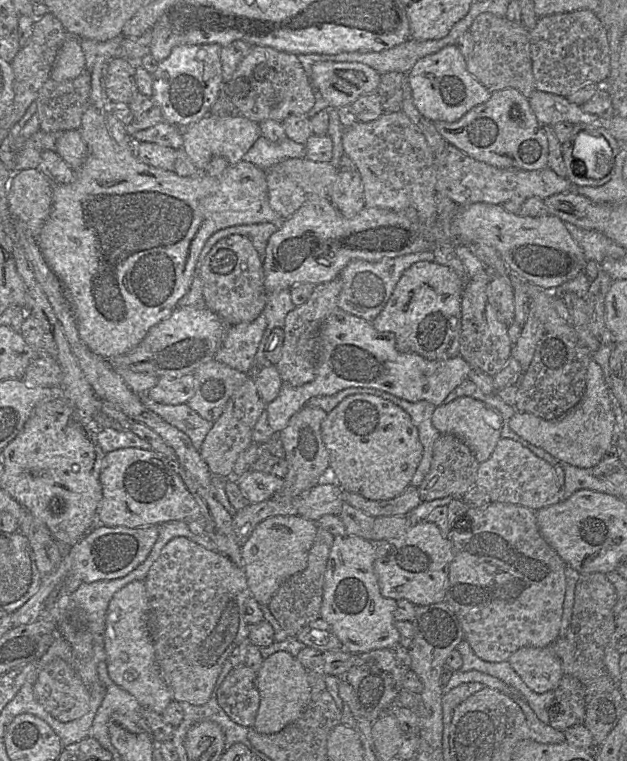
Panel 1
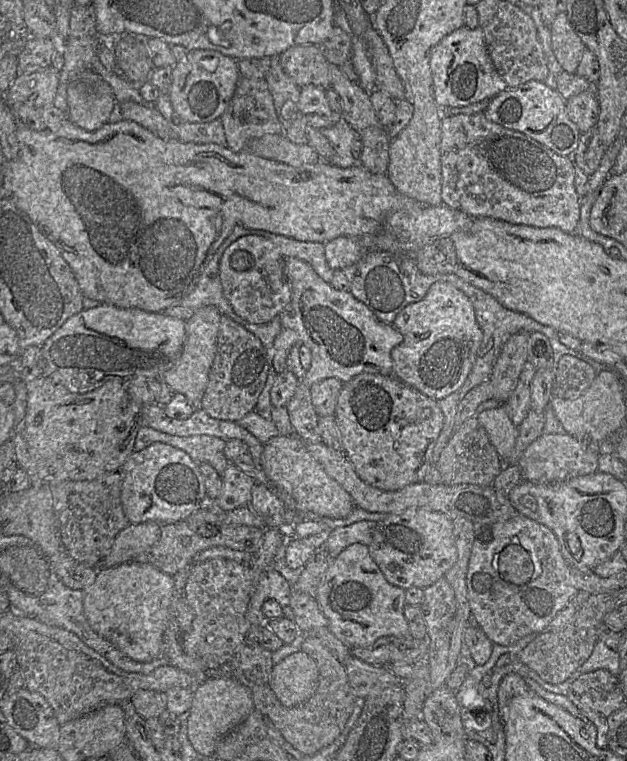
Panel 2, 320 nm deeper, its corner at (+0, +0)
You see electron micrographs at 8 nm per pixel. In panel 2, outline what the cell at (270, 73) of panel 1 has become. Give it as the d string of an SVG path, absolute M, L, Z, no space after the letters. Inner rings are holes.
M318 45L292 46L278 56L284 72L298 86L316 85L330 87L329 63Z

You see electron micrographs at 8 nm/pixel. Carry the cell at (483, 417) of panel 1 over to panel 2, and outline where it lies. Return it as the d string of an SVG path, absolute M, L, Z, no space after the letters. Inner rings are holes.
M505 404L479 412L476 418L486 431L500 459L508 459L515 445L518 427L510 419Z

